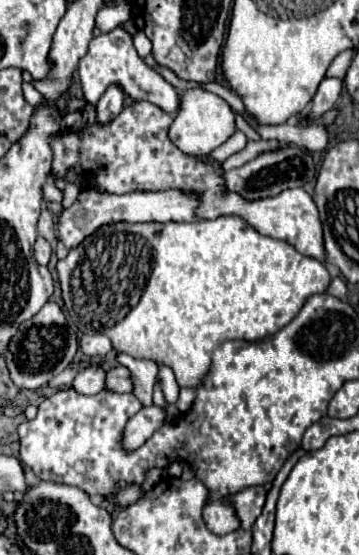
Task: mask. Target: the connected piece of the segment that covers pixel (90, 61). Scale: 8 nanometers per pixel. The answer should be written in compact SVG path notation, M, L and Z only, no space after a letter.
M115 27L91 39L87 55L79 63L79 77L83 85L83 95L89 103L97 103L109 85L117 85L133 101L149 101L161 107L165 113L175 113L179 109L179 93L171 83L167 83L159 73L141 59L133 47L131 35L123 27Z

